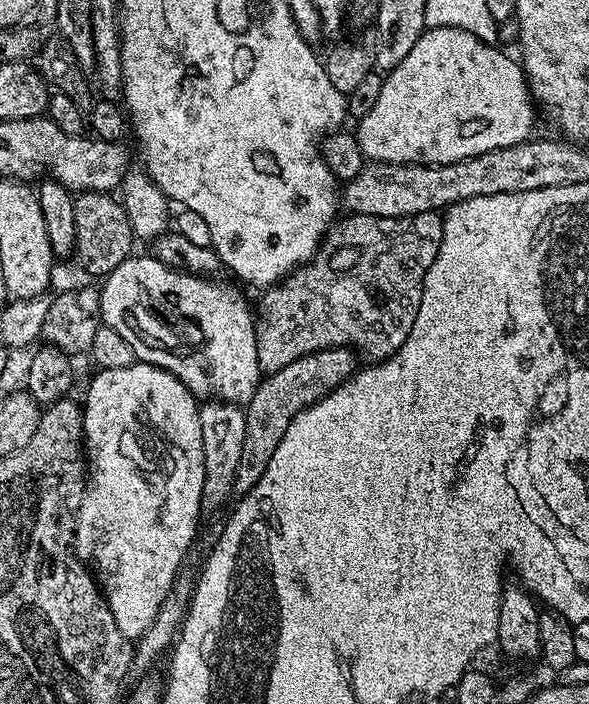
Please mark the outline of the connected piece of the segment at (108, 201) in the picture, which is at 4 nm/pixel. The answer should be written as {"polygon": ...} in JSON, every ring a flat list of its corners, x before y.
{"polygon":[[81,192,74,199,74,260,84,272,103,278,133,255,134,237,123,203,107,192]]}

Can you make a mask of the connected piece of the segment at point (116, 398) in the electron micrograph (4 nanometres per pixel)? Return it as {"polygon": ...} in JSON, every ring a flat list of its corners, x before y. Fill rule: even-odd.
{"polygon":[[137,362,125,368,101,368,95,373,97,376,88,384,88,393,82,399,84,410,84,447,86,449,86,483,82,494,82,506,76,515,76,557,90,566,93,573,98,574,98,583,103,591,104,599,108,601,110,610,114,614,114,622,118,622,118,630,126,634,126,638,133,642,154,622,158,614,158,606,166,594,170,594,170,586,176,581,176,575,182,571,180,564,188,547,193,547,201,527,202,517,202,478,204,477,204,463,202,462,202,422,200,421,200,404,197,397,174,374,164,368,156,368,153,364]]}

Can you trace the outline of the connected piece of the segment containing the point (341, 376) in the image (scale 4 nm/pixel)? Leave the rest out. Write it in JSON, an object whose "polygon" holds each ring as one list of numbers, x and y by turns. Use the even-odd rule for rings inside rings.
{"polygon":[[327,348,314,354,306,354,290,366,282,366,282,370,267,373,261,379,258,390,254,390,254,398,244,408,246,418,246,439,242,441,242,458,236,471,235,491,243,494,266,474,266,466,270,466,270,458,274,458,274,450,278,450,278,442,282,442,282,434,294,422,296,415,306,410,311,404,329,396,338,386,342,386,357,371,357,353,351,348]]}

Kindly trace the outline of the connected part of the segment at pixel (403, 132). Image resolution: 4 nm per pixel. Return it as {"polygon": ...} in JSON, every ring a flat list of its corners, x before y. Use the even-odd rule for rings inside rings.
{"polygon":[[461,28,425,30,410,54,384,76,382,94,378,94,370,114,359,117,354,135,364,157,382,164,453,164,529,139,538,108,528,88,528,77,515,55,507,56,496,46]]}

